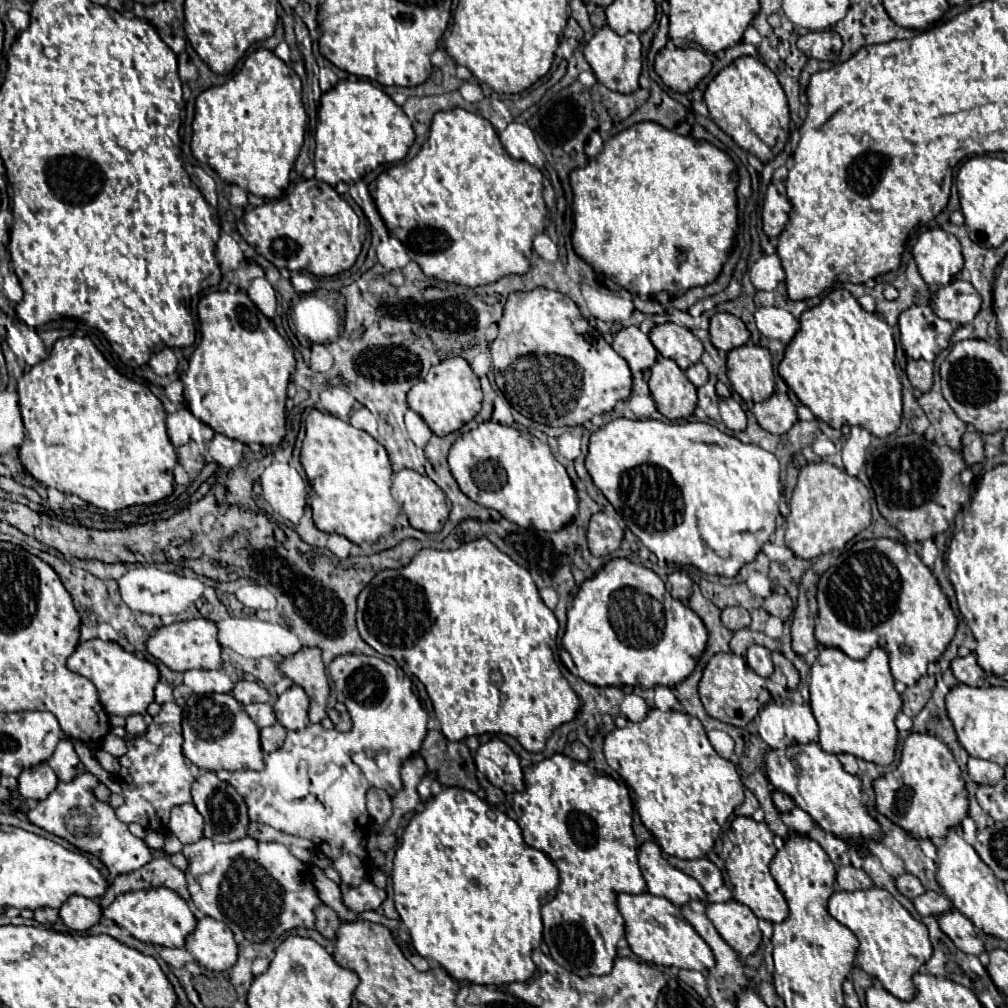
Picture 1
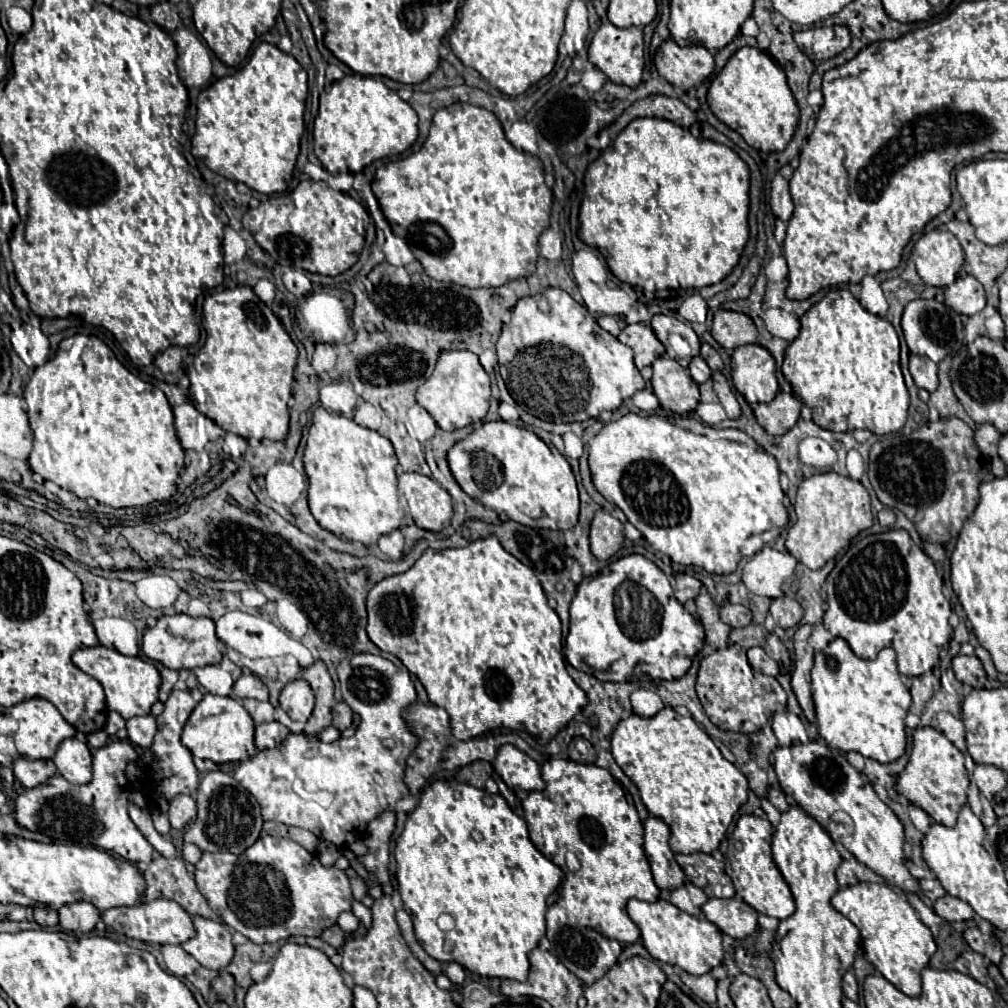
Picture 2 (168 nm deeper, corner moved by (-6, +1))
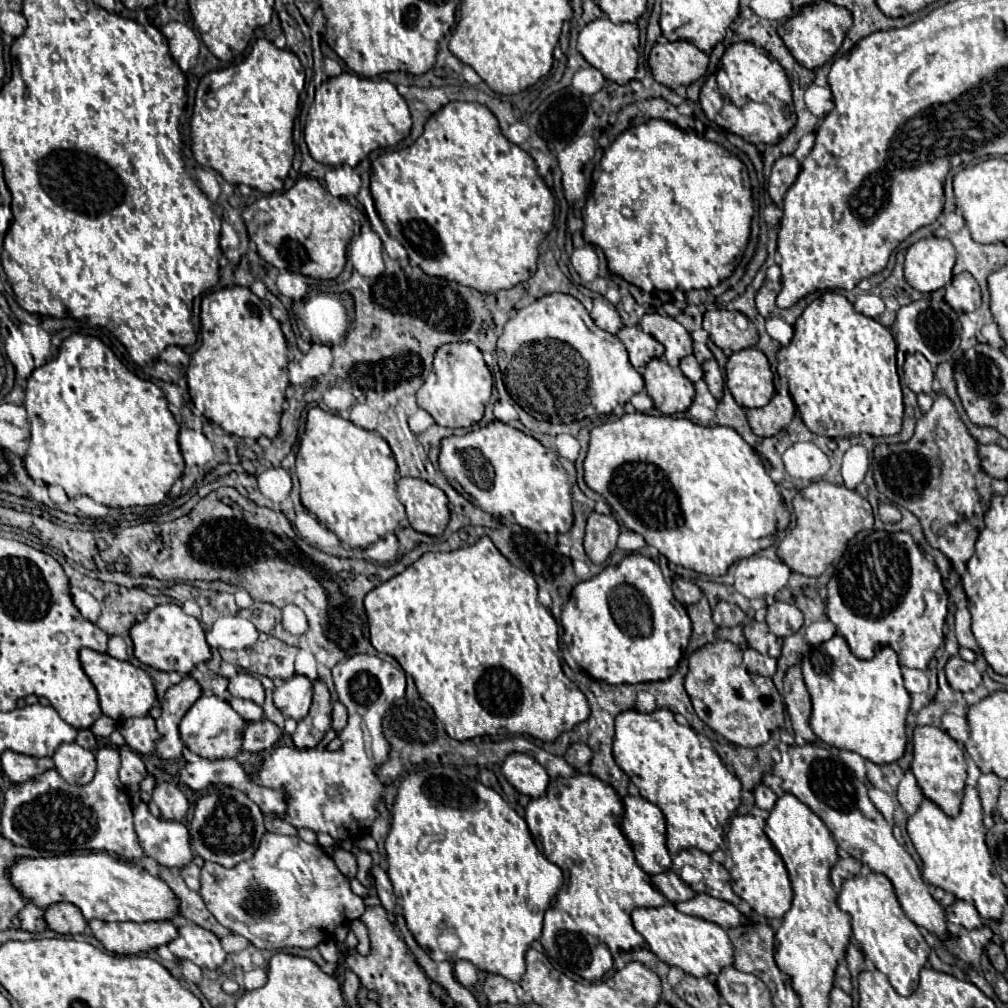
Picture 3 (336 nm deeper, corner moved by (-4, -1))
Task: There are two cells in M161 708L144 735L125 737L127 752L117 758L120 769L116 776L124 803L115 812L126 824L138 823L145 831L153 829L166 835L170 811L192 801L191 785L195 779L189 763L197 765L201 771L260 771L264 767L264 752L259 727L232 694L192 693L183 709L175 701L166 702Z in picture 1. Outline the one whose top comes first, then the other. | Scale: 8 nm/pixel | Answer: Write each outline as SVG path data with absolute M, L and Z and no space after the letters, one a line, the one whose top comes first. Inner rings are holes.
M232 694L189 695L186 706L183 707L181 729L182 753L187 757L188 763L197 765L201 771L260 771L264 767L259 727L252 722L244 711L244 706Z
M175 701L164 703L161 708L144 735L125 737L127 752L117 758L120 769L116 776L122 788L124 803L115 812L118 819L126 824L138 823L145 831L153 829L166 835L169 833L170 811L183 803L191 803L191 785L195 779L187 757L182 753L183 709Z

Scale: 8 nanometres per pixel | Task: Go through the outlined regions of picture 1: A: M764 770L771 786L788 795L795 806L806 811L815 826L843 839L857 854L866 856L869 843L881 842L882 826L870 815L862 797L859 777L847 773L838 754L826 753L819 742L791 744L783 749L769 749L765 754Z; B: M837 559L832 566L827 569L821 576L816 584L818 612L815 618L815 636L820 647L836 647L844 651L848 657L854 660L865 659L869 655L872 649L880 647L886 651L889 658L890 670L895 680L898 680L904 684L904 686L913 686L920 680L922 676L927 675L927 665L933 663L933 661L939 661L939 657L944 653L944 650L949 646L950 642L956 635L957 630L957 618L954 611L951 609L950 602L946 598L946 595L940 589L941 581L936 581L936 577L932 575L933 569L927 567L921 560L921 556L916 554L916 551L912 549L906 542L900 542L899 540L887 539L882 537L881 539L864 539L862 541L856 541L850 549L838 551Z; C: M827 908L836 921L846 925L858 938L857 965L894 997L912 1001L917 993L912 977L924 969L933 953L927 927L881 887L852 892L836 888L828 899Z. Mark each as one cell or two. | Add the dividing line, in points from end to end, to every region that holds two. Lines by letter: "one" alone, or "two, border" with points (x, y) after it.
A: one
B: one
C: one

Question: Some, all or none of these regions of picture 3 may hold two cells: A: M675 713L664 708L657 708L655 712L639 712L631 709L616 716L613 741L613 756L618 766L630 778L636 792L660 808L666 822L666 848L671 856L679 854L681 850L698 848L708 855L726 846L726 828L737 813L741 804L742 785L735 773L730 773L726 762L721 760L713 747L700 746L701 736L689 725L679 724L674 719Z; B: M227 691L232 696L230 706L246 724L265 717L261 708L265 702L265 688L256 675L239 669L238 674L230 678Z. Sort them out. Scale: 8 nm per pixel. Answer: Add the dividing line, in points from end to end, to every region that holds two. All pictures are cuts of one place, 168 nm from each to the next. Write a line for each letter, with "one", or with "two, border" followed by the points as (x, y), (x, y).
A: one
B: two, border (232, 697), (237, 696), (251, 699), (261, 706)

